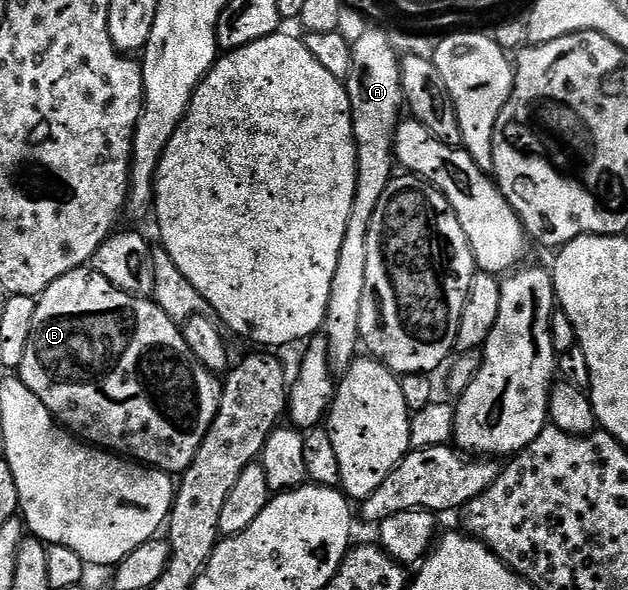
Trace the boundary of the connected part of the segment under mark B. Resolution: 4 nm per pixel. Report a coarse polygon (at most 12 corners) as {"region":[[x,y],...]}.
{"region":[[93,267],[37,298],[22,382],[181,475],[222,398],[179,322]]}

